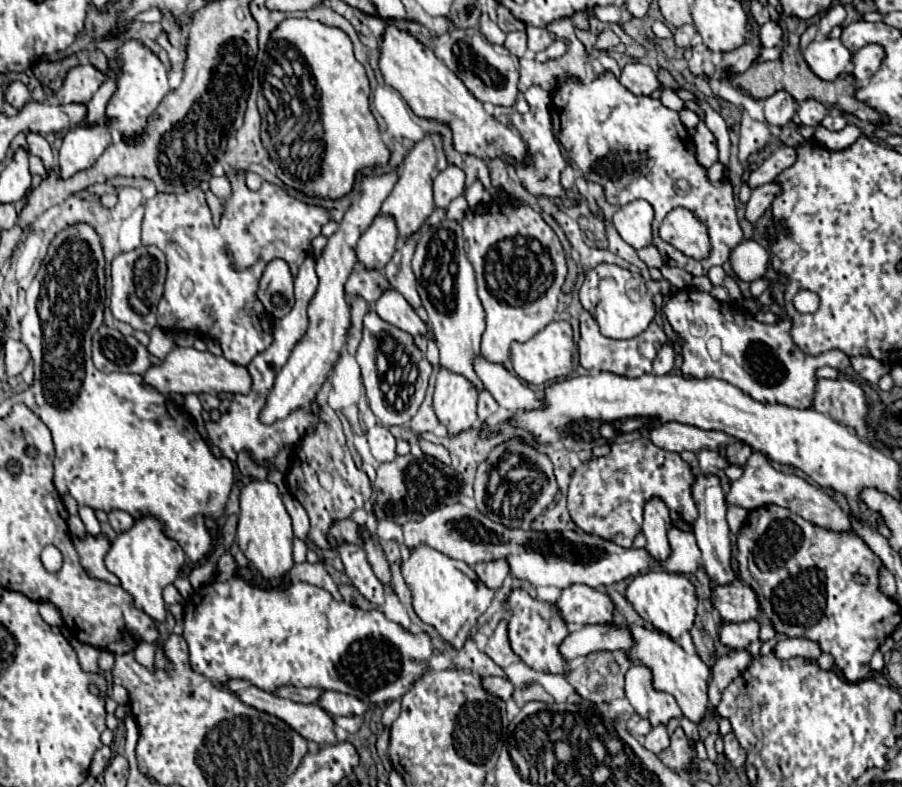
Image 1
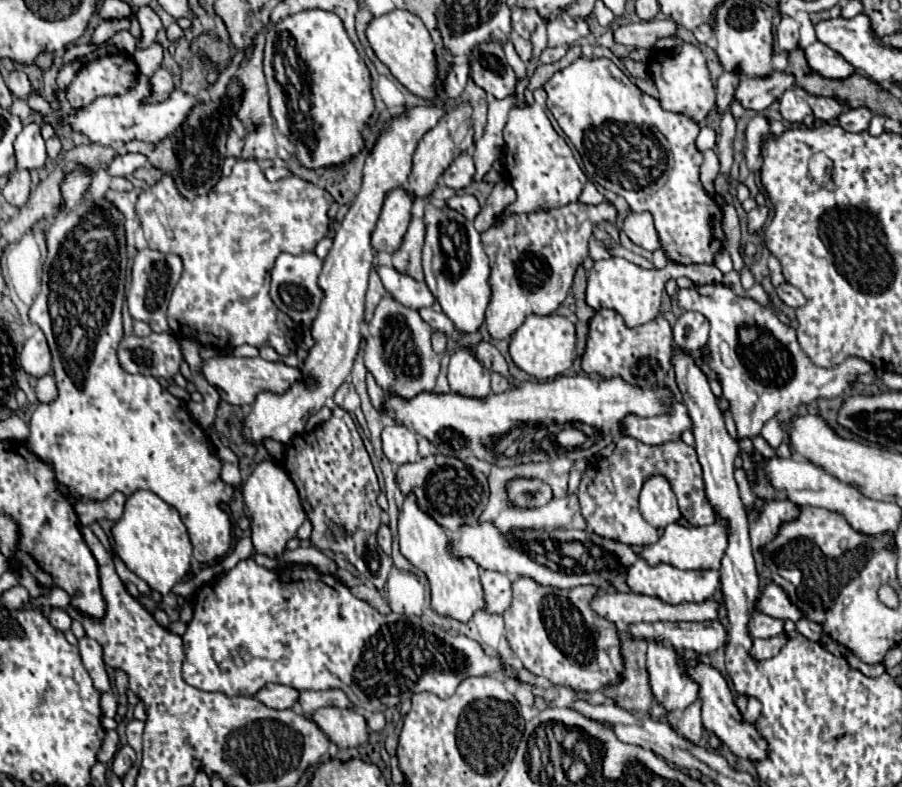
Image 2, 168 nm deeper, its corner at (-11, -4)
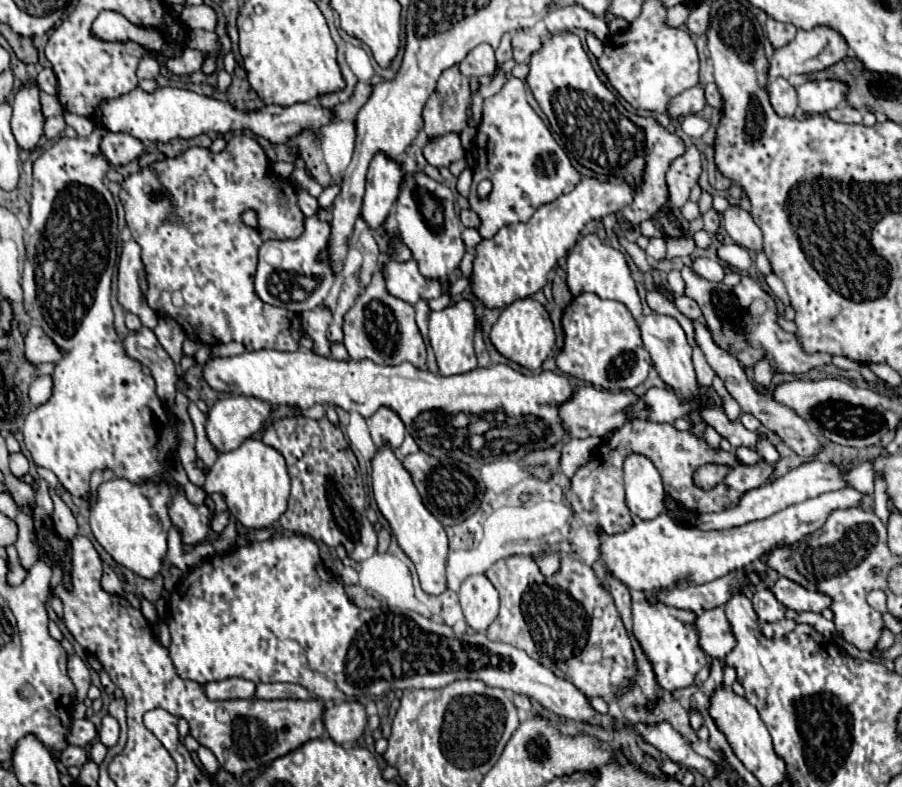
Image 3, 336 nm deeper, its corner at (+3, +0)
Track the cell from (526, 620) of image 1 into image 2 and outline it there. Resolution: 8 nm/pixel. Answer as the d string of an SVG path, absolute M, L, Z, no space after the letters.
M516 577L512 581L512 605L504 611L506 639L516 653L516 657L524 663L524 667L534 673L550 679L556 685L568 685L574 691L602 691L606 685L618 685L622 679L622 645L612 621L598 617L594 609L590 609L590 601L598 593L614 593L616 587L610 581L602 581L600 585L582 585L574 589L558 589L544 587L530 577Z

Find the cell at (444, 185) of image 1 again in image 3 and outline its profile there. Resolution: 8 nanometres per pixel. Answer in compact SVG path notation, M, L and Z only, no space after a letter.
M448 133L444 137L436 137L424 145L424 157L436 169L450 167L456 159L464 157L464 149L460 145L460 137L456 133Z

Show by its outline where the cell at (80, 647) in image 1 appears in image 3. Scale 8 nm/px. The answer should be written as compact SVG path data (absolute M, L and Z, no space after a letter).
M72 653L68 657L68 675L74 681L76 699L78 701L84 701L86 699L86 693L88 693L88 687L90 687L90 671L88 671L86 663L76 653Z

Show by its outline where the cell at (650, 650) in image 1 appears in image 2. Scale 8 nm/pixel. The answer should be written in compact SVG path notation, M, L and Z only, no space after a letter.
M698 663L696 669L690 669L688 675L700 683L700 699L702 699L702 723L708 731L716 733L720 737L720 741L736 755L736 757L742 757L742 759L748 759L748 761L764 761L768 757L768 745L766 745L766 739L758 733L756 725L754 723L748 723L744 721L740 709L736 707L734 703L734 693L728 685L728 681L722 677L720 671L716 671L714 667L710 665L704 665L704 663Z

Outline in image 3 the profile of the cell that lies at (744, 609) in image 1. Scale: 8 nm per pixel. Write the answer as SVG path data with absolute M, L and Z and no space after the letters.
M780 577L770 587L770 591L786 609L794 609L796 613L802 613L802 611L820 613L822 609L828 607L828 597L824 597L822 593L808 593L808 589L796 585L784 577Z

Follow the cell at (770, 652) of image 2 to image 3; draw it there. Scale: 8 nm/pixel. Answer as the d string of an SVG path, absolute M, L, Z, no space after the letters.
M782 619L782 621L776 621L776 623L762 625L762 635L768 637L768 639L778 639L778 637L784 637L786 633L790 633L794 627L796 627L794 621Z

